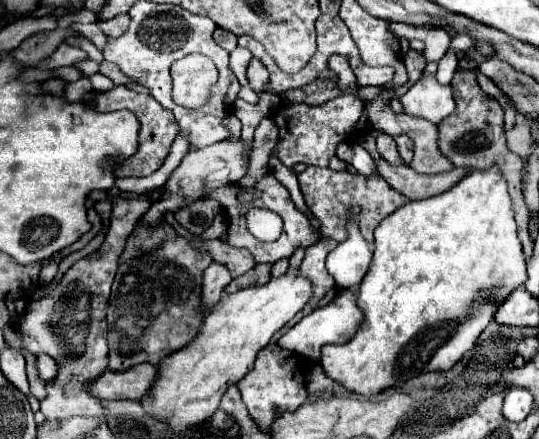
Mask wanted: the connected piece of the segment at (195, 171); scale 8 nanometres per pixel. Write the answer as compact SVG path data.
M239 138L239 140L225 140L207 148L199 148L197 152L187 152L181 164L173 170L169 182L165 184L165 196L159 202L151 204L151 208L145 214L145 220L159 222L165 212L175 212L223 184L239 182L249 172L251 150L253 150L253 142L245 142Z

